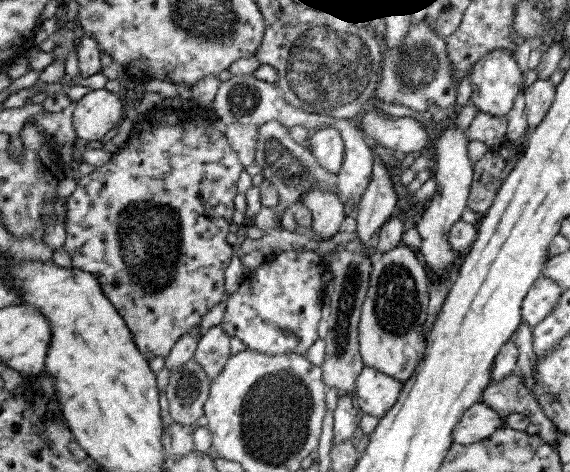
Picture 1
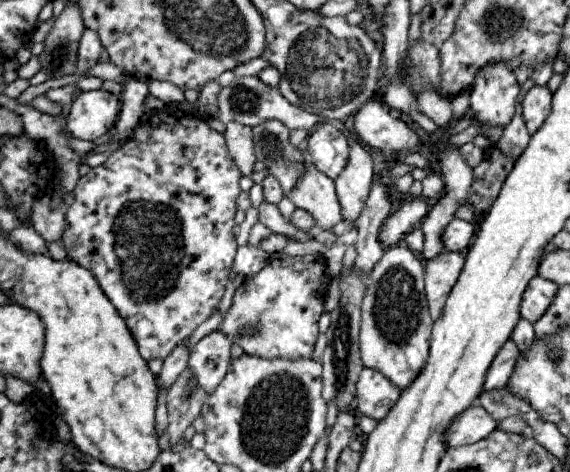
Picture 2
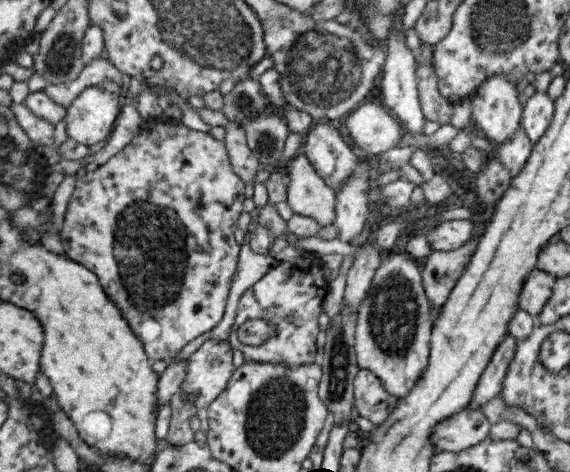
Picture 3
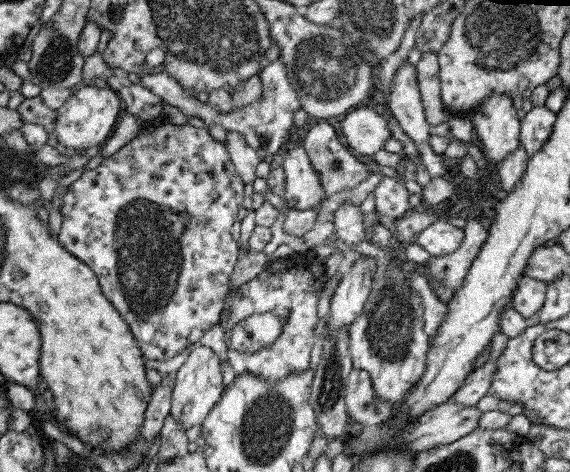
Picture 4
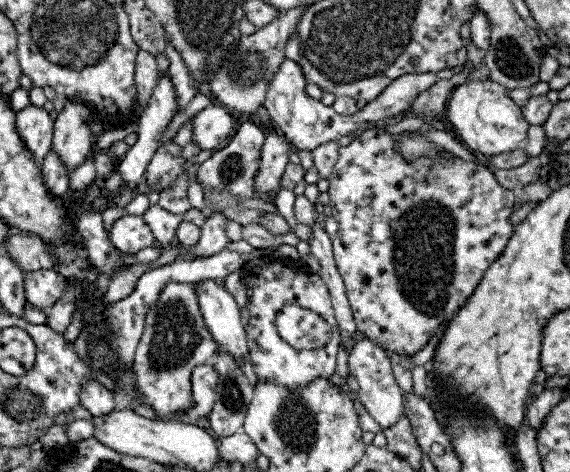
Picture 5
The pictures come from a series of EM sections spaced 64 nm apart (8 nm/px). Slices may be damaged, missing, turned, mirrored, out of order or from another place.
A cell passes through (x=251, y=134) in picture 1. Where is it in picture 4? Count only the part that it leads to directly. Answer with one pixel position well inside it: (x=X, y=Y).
(x=243, y=158)

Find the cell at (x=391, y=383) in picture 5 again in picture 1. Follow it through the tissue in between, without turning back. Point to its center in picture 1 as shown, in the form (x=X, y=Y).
(x=212, y=349)

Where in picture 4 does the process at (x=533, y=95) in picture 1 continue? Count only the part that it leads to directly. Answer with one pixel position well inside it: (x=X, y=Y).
(x=535, y=129)

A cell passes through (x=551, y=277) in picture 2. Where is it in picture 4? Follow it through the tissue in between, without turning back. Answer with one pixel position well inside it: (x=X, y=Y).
(x=548, y=263)

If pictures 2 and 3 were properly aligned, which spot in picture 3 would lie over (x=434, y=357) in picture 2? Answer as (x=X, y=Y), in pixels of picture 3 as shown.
(x=432, y=358)

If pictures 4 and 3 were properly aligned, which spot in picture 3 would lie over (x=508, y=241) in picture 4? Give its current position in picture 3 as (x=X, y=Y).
(x=512, y=234)

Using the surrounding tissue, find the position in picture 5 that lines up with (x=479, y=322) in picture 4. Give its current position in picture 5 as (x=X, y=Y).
(x=87, y=320)

